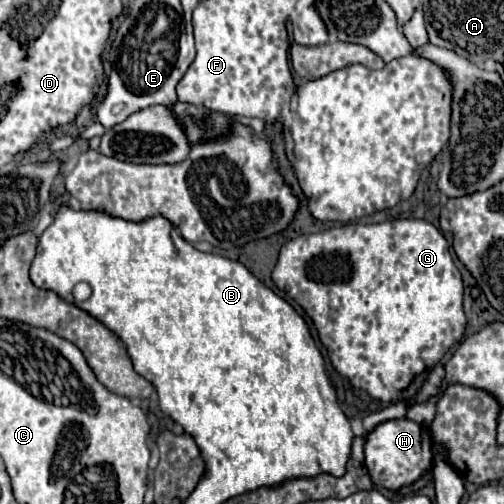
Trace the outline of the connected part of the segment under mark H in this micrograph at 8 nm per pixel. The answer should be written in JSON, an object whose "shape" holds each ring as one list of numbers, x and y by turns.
{"shape":[[406,417,390,419,366,433,364,457,366,457,366,469,374,485,394,491,414,483,432,465,432,435,426,427]]}

